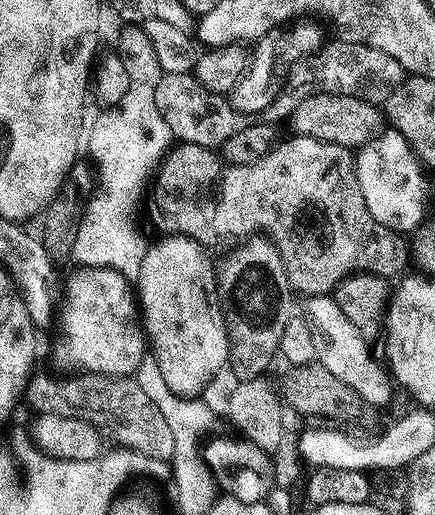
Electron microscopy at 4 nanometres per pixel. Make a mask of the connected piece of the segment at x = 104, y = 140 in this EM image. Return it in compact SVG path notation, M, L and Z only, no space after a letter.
M130 25L122 31L116 51L122 56L124 69L128 69L128 93L124 93L124 101L117 107L105 108L91 127L89 124L89 158L96 168L96 186L94 194L86 200L86 212L76 233L72 259L78 267L110 267L134 281L148 246L134 224L134 214L138 211L142 186L145 183L147 186L148 176L170 150L172 136L168 121L164 121L160 109L156 109L156 85L164 72L157 63L152 45L134 43L134 25Z

